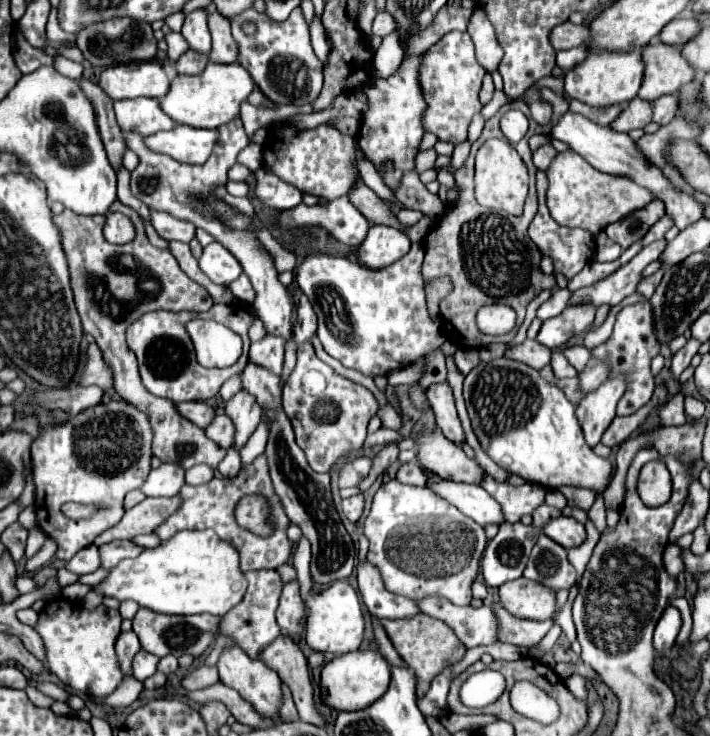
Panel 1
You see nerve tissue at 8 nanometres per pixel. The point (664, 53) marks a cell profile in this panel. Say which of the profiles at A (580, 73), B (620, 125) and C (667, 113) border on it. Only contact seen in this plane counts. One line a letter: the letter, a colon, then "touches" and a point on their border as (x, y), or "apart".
A: touches (643, 71)
B: touches (643, 99)
C: touches (664, 95)

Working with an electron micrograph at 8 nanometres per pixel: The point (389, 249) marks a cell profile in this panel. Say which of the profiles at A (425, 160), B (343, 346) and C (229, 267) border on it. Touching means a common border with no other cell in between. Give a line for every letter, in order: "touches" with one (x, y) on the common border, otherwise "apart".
A: apart
B: touches (386, 265)
C: apart

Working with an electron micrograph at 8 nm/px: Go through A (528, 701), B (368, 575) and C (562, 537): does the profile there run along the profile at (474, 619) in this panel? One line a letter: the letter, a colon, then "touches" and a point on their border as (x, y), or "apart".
A: apart
B: touches (418, 606)
C: apart

